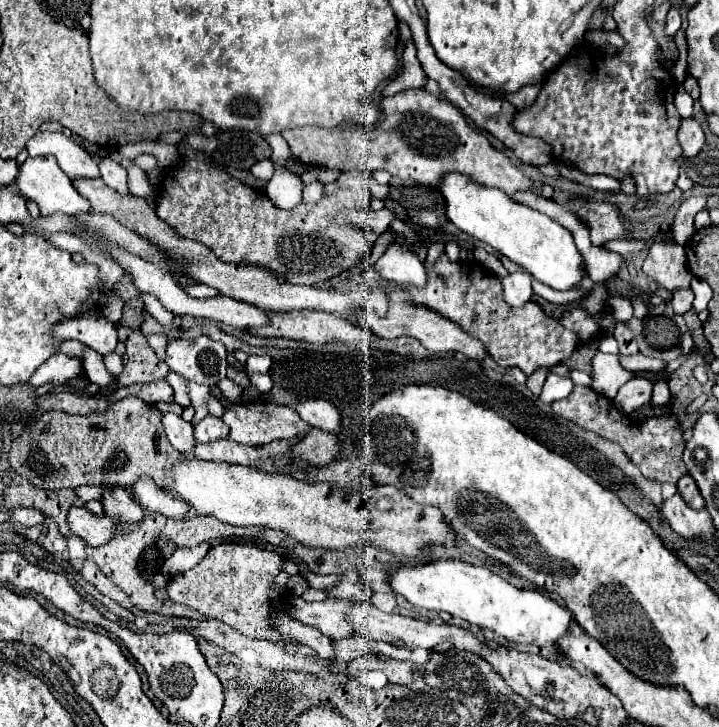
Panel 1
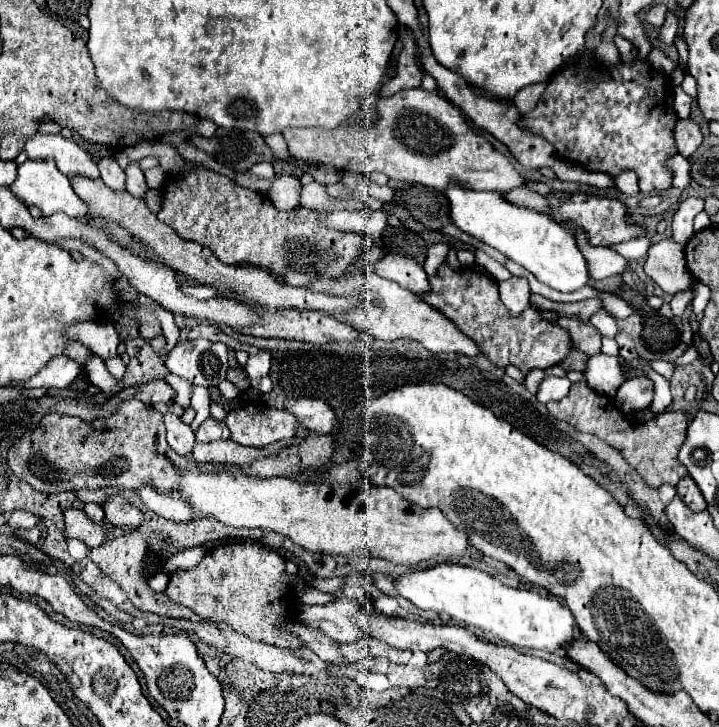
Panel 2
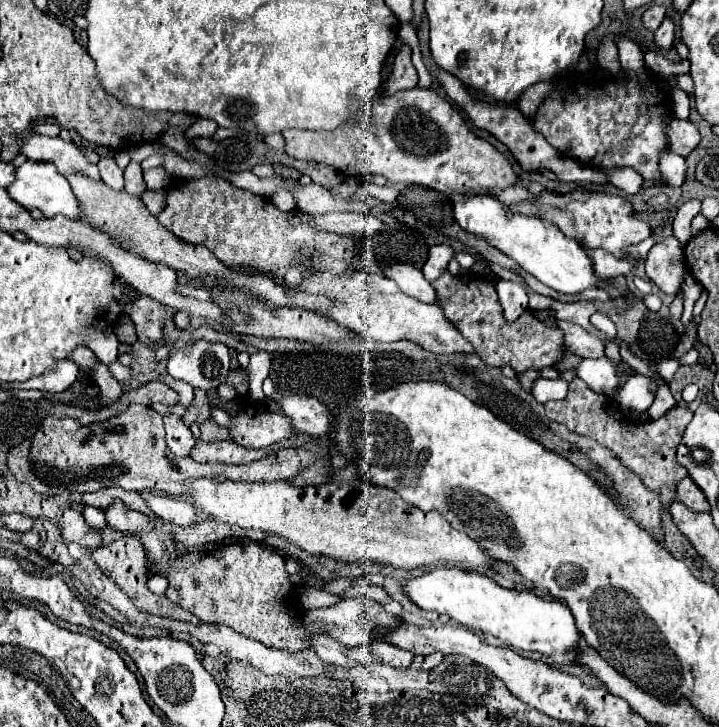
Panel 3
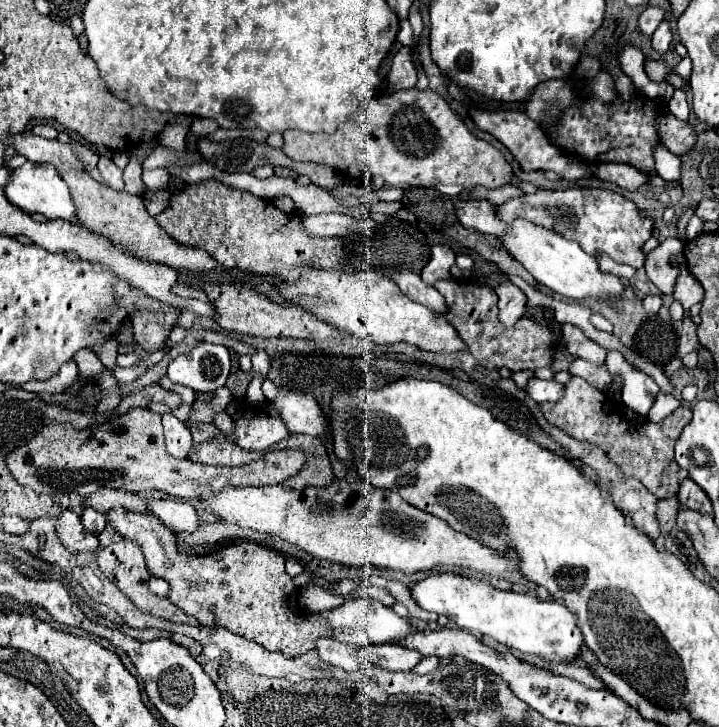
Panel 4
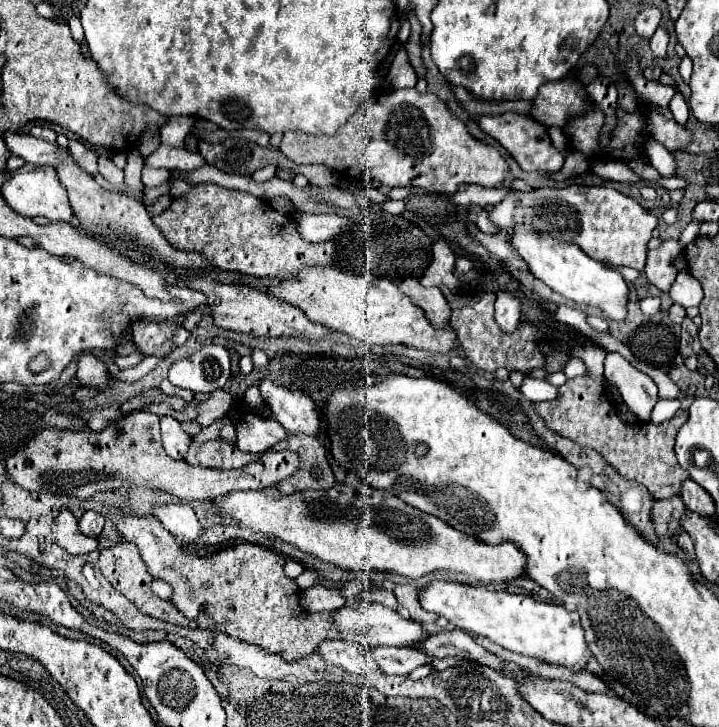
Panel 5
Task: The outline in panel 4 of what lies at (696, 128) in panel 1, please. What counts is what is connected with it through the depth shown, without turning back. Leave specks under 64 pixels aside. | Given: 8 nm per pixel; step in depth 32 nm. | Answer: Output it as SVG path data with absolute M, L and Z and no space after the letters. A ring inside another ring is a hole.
M666 112L658 118L658 128L660 128L662 144L672 154L678 154L678 156L688 154L698 140L696 130L688 122L682 122L676 116L672 116L670 112Z

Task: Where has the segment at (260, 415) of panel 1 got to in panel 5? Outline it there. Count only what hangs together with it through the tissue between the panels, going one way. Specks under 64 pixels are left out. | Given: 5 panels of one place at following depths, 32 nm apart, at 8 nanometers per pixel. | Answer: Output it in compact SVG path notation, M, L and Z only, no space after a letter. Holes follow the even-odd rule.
M250 412L250 414L242 416L242 420L236 422L236 446L242 452L266 452L284 438L286 438L286 430L276 418L262 418L260 414Z

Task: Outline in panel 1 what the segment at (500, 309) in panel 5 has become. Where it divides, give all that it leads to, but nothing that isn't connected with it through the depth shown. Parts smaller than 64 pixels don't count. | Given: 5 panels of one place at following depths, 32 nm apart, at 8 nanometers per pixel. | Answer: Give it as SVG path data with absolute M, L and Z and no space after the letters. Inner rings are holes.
M514 272L508 274L504 280L504 300L508 300L510 306L522 308L532 298L532 276L528 272Z

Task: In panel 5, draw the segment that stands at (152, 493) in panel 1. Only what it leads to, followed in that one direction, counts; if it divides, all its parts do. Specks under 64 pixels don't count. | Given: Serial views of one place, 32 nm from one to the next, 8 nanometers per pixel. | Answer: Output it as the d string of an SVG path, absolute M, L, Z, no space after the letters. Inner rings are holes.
M158 504L154 506L154 516L164 524L164 528L172 532L172 536L180 544L196 540L202 532L202 526L196 520L192 506L188 504Z

